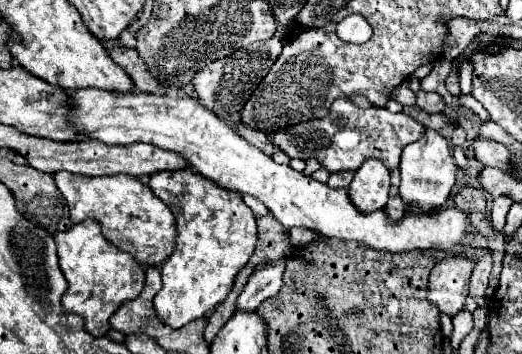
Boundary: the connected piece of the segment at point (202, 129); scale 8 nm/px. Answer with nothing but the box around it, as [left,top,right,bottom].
[69,88,473,256]

